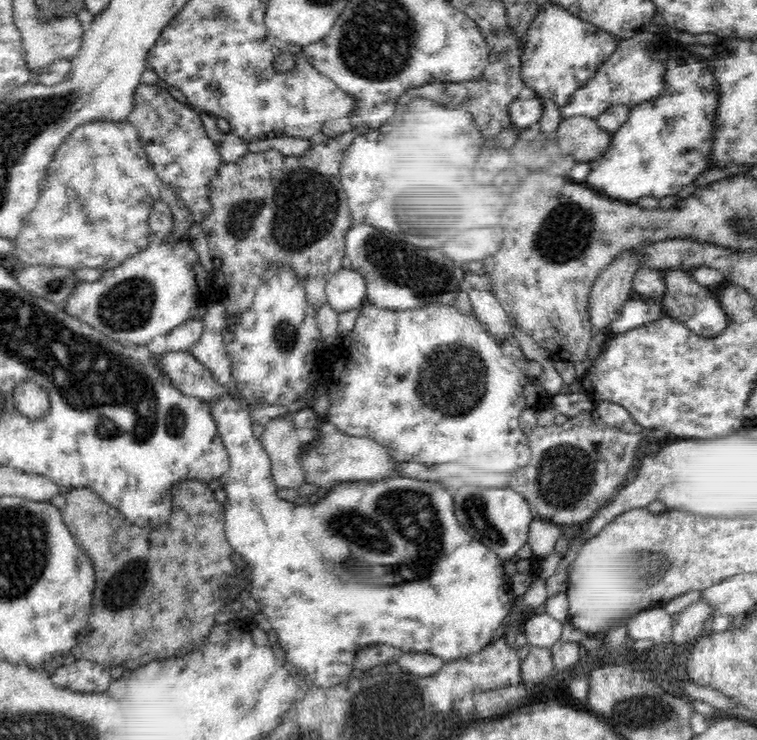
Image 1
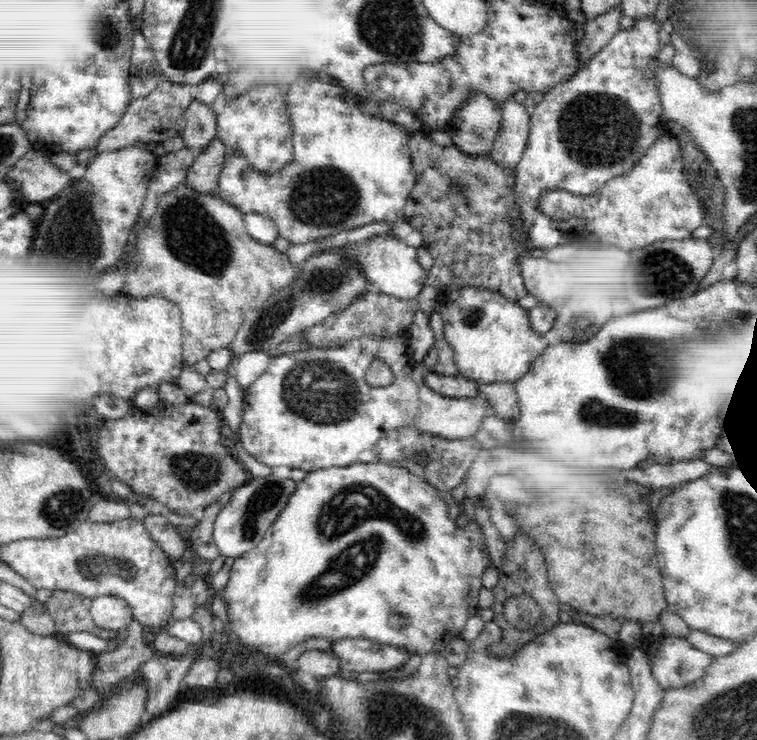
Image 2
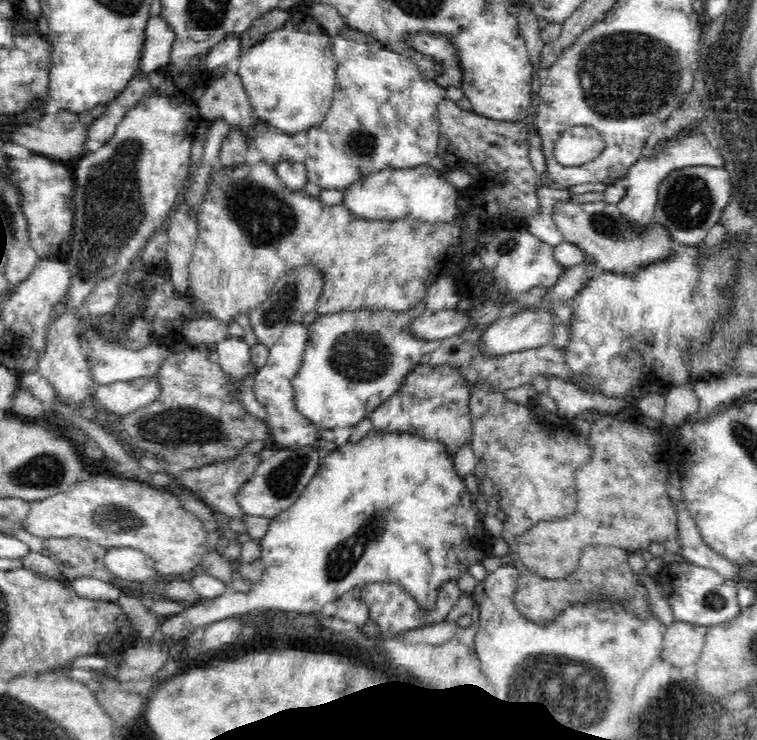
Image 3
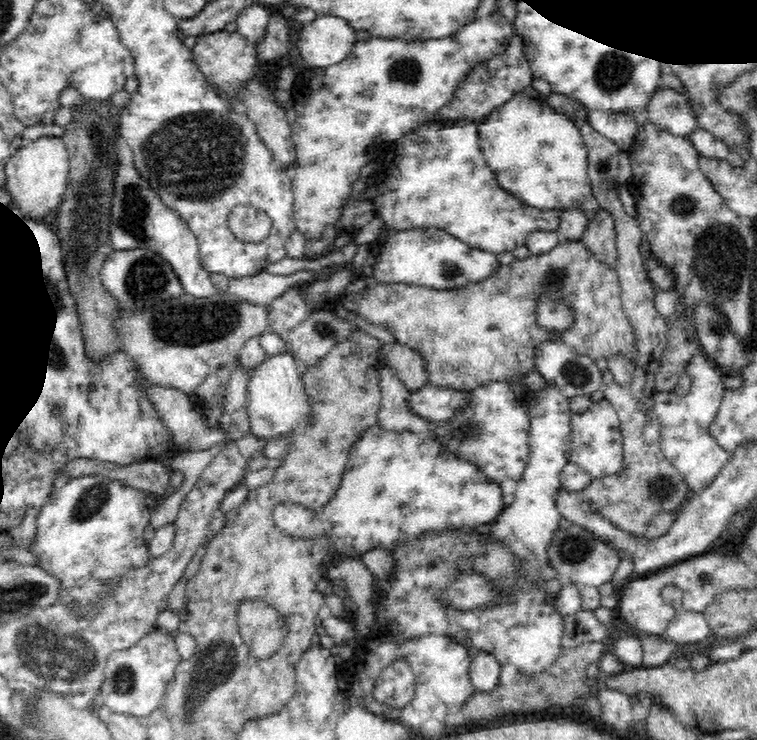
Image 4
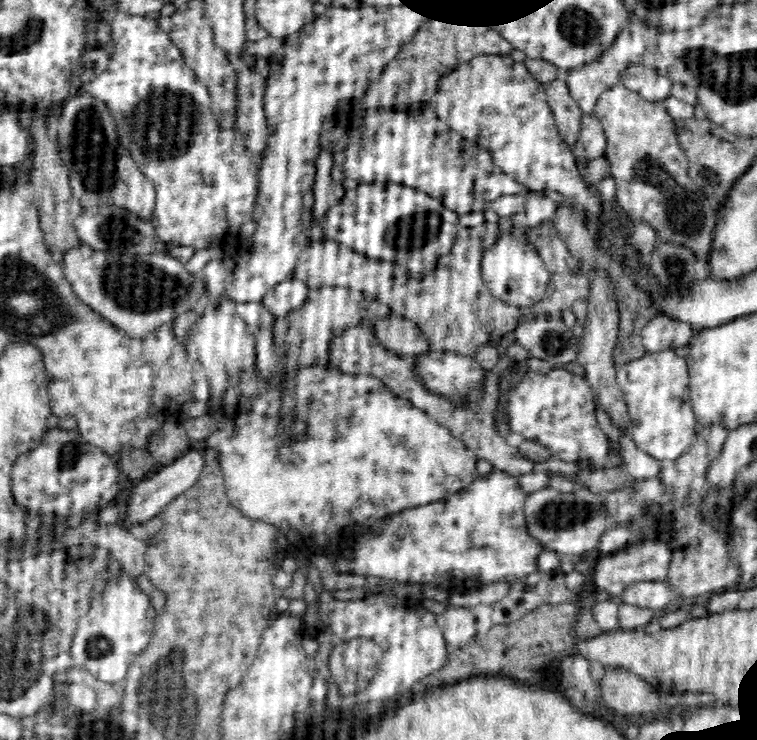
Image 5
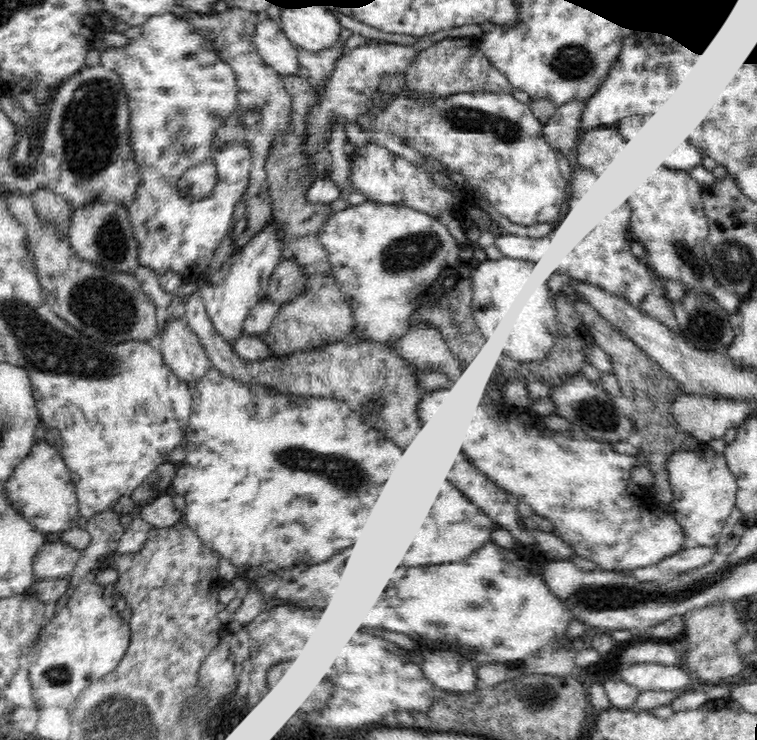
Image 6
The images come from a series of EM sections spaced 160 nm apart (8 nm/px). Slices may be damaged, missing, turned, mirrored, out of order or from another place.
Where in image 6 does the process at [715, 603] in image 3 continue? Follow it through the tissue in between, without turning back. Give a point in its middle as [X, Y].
[82, 643]

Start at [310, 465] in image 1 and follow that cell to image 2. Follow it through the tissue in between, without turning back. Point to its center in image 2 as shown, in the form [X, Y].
[457, 418]

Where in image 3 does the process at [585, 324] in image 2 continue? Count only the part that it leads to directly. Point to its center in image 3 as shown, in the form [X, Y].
[693, 151]

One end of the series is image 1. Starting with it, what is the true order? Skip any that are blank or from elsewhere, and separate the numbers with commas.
1, 2, 3, 4, 5, 6

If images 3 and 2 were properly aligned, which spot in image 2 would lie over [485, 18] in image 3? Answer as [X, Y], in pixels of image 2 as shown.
[462, 58]

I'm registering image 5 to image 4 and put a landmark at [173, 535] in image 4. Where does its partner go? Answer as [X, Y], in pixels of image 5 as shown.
[136, 505]

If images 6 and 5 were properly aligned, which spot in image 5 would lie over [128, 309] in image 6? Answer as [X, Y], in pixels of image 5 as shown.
[147, 271]

